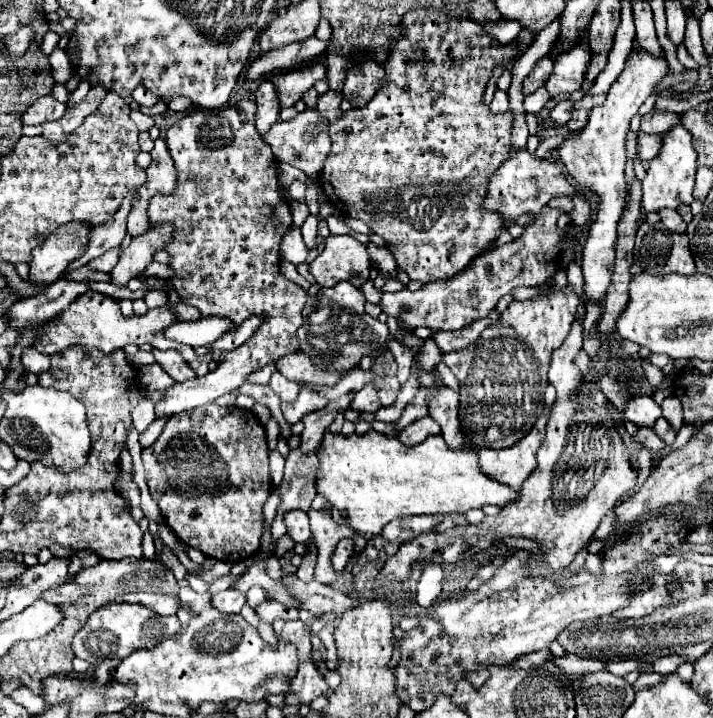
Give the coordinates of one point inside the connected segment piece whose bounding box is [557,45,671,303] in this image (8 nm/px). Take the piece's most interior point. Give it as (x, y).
(596, 160)

